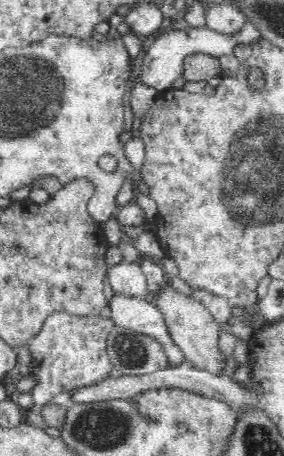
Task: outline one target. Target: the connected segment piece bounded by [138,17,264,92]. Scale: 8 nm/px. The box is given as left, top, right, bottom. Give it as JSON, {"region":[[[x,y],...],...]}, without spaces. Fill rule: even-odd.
{"region":[[[247,17],[244,20],[244,24],[242,24],[242,28],[231,33],[238,34],[240,38],[228,38],[230,34],[222,34],[206,26],[200,28],[188,27],[184,31],[179,31],[175,28],[174,30],[167,30],[160,34],[160,36],[150,39],[146,45],[146,54],[144,54],[144,58],[142,58],[138,78],[140,78],[141,83],[153,86],[159,92],[166,89],[170,90],[171,84],[183,72],[185,56],[194,53],[204,53],[213,57],[232,56],[232,50],[234,50],[236,46],[240,46],[240,44],[252,46],[264,38],[262,31],[257,28],[255,22],[252,22]]]}

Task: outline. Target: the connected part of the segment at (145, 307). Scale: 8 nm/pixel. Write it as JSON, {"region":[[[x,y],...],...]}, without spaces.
{"region":[[[114,291],[112,298],[106,302],[106,306],[110,308],[111,319],[115,322],[115,329],[132,330],[139,334],[147,334],[153,336],[156,340],[159,340],[166,346],[165,353],[167,359],[171,364],[178,364],[178,362],[184,360],[180,349],[170,341],[168,337],[168,331],[164,327],[164,319],[160,315],[160,311],[154,307],[153,300],[148,297],[132,297],[124,295]]]}

